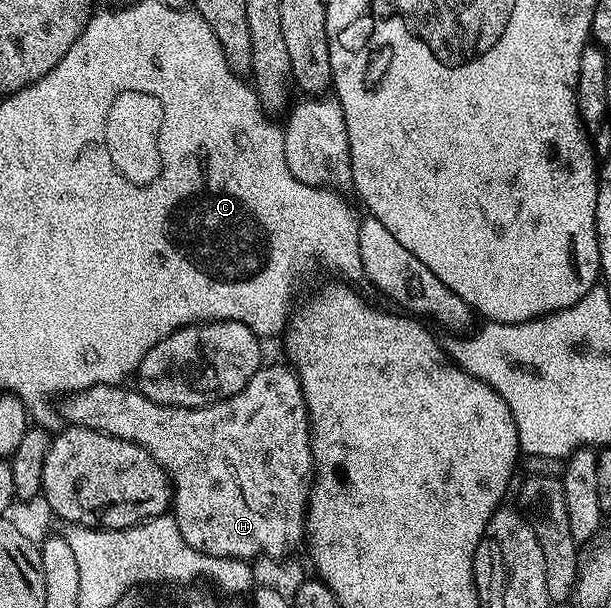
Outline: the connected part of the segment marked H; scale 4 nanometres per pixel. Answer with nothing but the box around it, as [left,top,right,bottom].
[61,365,313,559]

